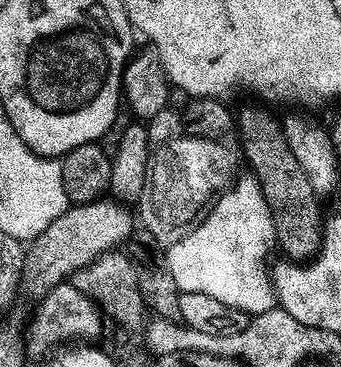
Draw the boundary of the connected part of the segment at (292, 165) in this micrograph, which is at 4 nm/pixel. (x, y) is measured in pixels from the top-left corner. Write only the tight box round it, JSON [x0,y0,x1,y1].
[237,107,325,261]

